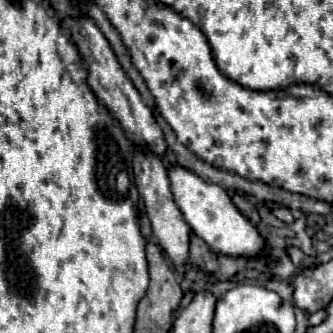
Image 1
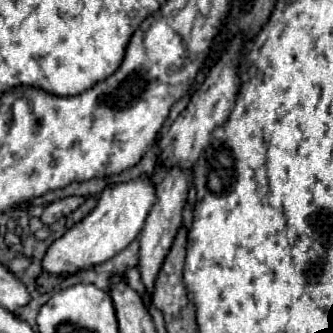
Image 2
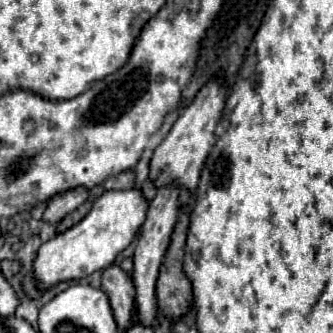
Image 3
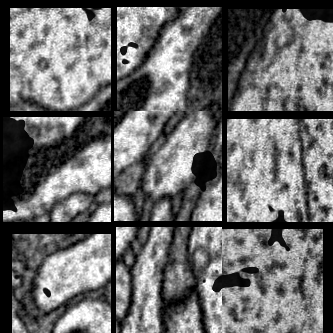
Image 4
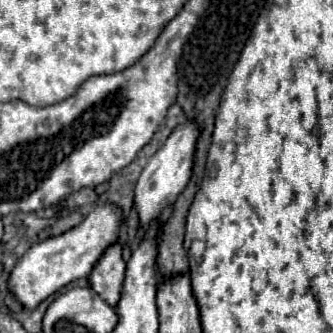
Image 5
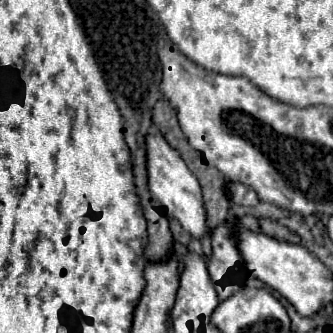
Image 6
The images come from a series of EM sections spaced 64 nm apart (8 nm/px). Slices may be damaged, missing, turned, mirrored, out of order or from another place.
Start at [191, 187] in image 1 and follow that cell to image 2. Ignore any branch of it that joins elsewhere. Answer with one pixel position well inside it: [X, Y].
[122, 211]

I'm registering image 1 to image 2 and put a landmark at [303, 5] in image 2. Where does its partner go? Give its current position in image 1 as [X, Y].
[29, 5]

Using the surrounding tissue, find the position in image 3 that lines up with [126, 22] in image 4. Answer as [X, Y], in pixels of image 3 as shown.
[120, 16]

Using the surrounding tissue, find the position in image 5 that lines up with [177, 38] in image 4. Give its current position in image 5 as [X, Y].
[171, 32]

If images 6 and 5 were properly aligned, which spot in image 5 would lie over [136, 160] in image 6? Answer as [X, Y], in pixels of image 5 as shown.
[196, 160]

